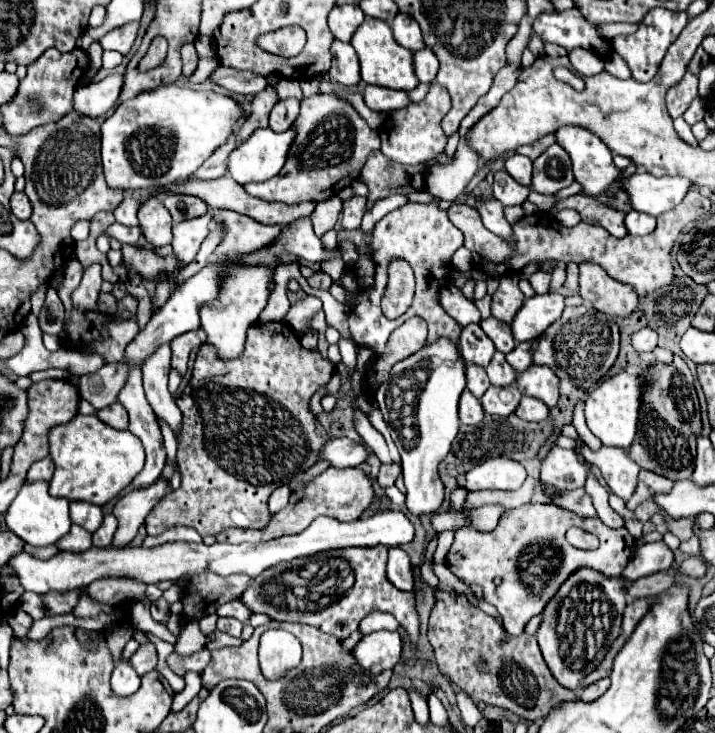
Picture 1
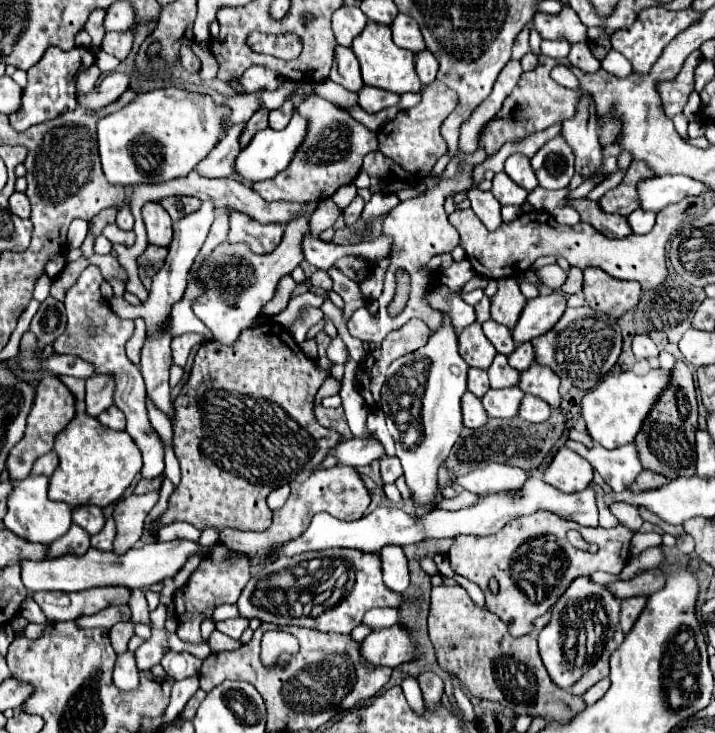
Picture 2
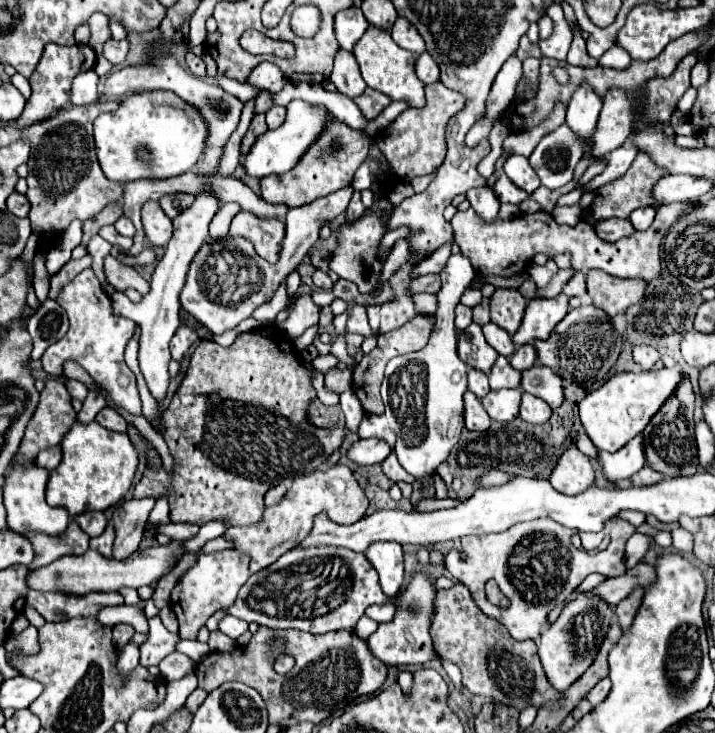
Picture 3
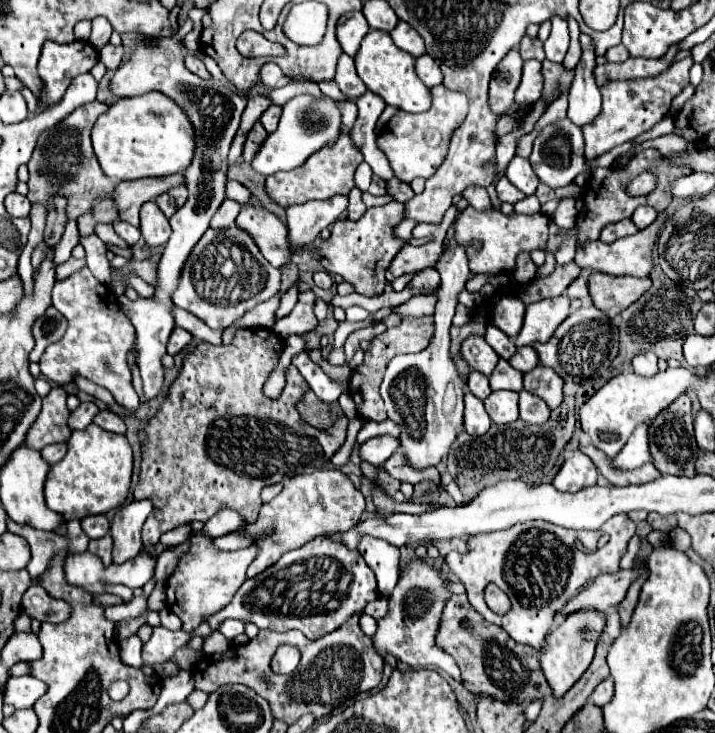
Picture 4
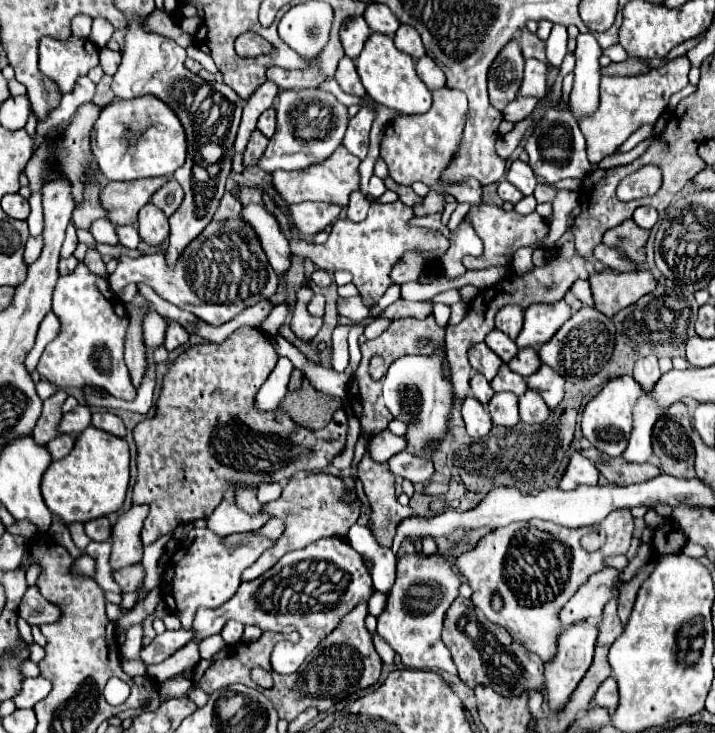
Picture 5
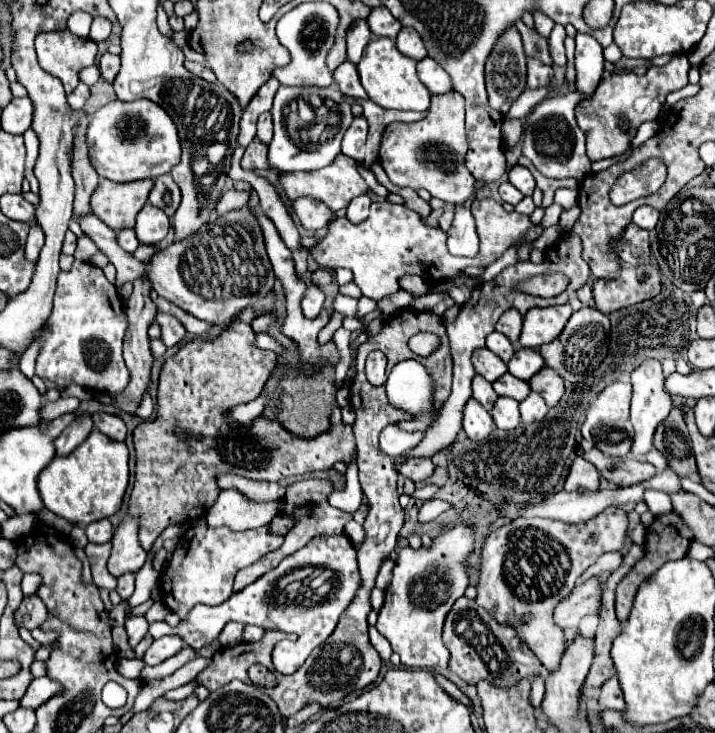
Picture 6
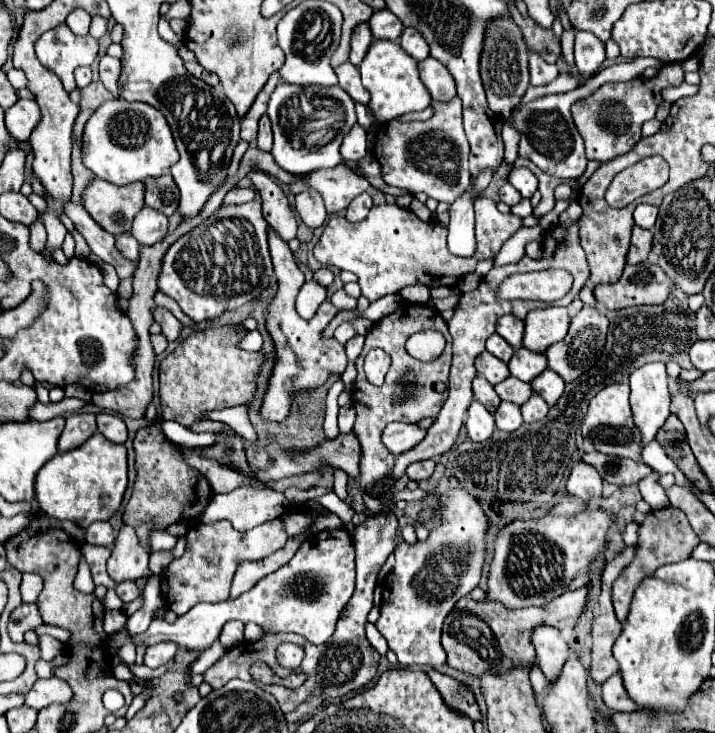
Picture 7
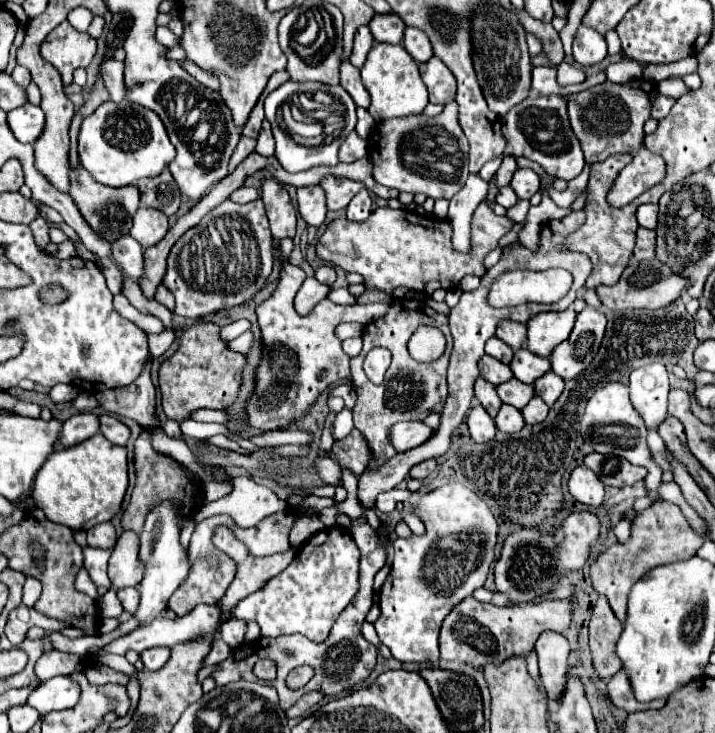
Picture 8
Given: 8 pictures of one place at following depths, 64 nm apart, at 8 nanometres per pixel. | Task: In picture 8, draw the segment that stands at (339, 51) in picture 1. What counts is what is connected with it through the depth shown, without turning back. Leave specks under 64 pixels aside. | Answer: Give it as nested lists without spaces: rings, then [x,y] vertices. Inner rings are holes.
[[[348,60],[340,68],[340,84],[352,96],[352,100],[356,102],[356,106],[368,108],[368,104],[370,104],[368,90],[364,88],[364,84],[360,80],[360,70],[356,66],[352,66]]]

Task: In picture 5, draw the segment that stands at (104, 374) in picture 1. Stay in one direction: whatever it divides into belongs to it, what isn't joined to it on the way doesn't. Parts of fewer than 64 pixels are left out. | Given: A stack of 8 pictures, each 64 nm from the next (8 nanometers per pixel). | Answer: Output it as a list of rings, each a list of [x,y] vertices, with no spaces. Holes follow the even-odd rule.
[[[76,406],[72,412],[64,414],[58,432],[60,434],[78,434],[84,432],[90,426],[90,408],[88,406]]]

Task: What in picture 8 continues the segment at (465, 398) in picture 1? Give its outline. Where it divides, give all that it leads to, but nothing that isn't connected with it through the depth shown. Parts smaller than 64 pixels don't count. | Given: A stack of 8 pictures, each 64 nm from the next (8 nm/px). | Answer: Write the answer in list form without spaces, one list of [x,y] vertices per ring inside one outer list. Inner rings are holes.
[[[482,406],[472,408],[466,422],[468,422],[468,428],[470,428],[474,442],[488,442],[496,434],[496,424]]]

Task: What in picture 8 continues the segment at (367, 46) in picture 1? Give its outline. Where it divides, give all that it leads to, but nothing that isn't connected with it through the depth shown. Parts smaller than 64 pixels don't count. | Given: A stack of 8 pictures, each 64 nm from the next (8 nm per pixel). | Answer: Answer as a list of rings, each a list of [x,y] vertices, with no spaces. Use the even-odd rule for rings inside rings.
[[[374,44],[362,66],[362,80],[366,90],[372,96],[372,104],[368,112],[376,122],[394,118],[394,116],[420,114],[428,104],[428,92],[418,74],[418,64],[402,46]]]

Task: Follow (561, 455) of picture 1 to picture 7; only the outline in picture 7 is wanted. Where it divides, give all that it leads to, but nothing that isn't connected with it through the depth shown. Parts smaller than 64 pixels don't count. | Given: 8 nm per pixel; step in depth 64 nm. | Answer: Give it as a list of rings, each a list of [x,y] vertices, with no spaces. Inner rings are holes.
[[[576,462],[570,472],[570,478],[566,482],[566,490],[572,496],[582,498],[586,502],[598,500],[602,496],[602,478],[596,472],[596,468],[582,464],[582,462]]]

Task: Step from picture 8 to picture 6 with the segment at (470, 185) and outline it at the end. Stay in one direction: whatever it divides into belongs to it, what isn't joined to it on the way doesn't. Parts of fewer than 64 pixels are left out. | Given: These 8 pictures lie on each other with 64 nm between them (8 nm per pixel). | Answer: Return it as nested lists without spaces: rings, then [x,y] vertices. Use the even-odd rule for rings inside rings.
[[[454,206],[454,222],[448,230],[448,250],[452,256],[474,257],[479,252],[479,238],[474,216],[466,206]]]

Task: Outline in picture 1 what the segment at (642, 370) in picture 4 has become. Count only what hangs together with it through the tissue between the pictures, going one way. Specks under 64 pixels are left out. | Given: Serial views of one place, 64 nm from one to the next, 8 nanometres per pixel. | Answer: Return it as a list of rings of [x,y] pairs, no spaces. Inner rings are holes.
[[[642,328],[640,332],[636,332],[632,336],[632,346],[638,354],[652,352],[656,348],[656,342],[658,342],[658,332],[652,328]]]

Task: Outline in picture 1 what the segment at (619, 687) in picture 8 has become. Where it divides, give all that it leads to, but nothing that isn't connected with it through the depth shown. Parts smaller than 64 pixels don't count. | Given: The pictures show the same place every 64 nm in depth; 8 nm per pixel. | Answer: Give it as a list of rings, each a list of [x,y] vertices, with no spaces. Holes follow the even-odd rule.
[[[602,678],[602,680],[594,682],[592,686],[584,688],[580,700],[584,700],[584,702],[592,702],[592,700],[596,700],[596,698],[600,698],[600,696],[608,690],[608,686],[610,686],[610,678]]]

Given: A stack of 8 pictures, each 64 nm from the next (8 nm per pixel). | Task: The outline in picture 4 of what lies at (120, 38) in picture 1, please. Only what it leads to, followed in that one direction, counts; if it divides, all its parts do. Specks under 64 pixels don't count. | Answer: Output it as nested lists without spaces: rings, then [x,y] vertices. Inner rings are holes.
[[[106,44],[106,46],[100,50],[100,62],[106,66],[106,70],[116,70],[116,68],[122,64],[122,56],[124,56],[122,46]]]

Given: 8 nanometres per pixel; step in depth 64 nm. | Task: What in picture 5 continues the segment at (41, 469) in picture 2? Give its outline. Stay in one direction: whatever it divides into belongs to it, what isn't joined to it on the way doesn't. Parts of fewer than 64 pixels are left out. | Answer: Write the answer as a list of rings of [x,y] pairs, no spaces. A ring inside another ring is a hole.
[[[62,434],[62,436],[56,436],[54,440],[50,440],[46,444],[46,448],[50,450],[52,460],[60,460],[60,458],[68,456],[74,446],[74,440],[76,440],[76,434]]]

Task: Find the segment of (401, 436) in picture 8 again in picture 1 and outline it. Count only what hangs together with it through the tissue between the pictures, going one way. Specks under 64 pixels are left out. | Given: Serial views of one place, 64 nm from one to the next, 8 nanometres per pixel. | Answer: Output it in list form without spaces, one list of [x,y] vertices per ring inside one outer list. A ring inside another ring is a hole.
[[[332,438],[324,446],[320,458],[330,460],[330,464],[336,468],[348,468],[348,466],[360,466],[362,462],[368,460],[370,454],[372,450],[366,444],[358,444],[348,438]]]

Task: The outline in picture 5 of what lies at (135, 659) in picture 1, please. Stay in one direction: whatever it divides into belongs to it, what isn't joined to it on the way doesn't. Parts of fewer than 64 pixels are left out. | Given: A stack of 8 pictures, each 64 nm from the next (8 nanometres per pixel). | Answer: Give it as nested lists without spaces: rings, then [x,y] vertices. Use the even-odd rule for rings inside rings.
[[[178,630],[178,632],[164,632],[154,638],[154,642],[146,648],[142,648],[140,658],[150,666],[150,664],[160,664],[168,656],[172,656],[176,650],[186,646],[192,640],[192,632],[188,630]]]

